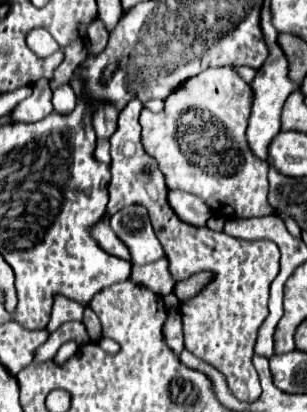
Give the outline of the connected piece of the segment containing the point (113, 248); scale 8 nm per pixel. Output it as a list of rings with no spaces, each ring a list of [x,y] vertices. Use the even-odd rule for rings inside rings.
[[[104,218],[102,222],[98,222],[98,224],[92,228],[92,236],[98,240],[98,244],[100,244],[106,252],[110,252],[110,254],[114,254],[114,256],[118,256],[118,258],[130,260],[130,250],[126,248],[126,244],[124,244],[122,240],[118,240],[118,236],[114,234],[114,230],[112,230],[110,224],[108,224],[108,218]]]

